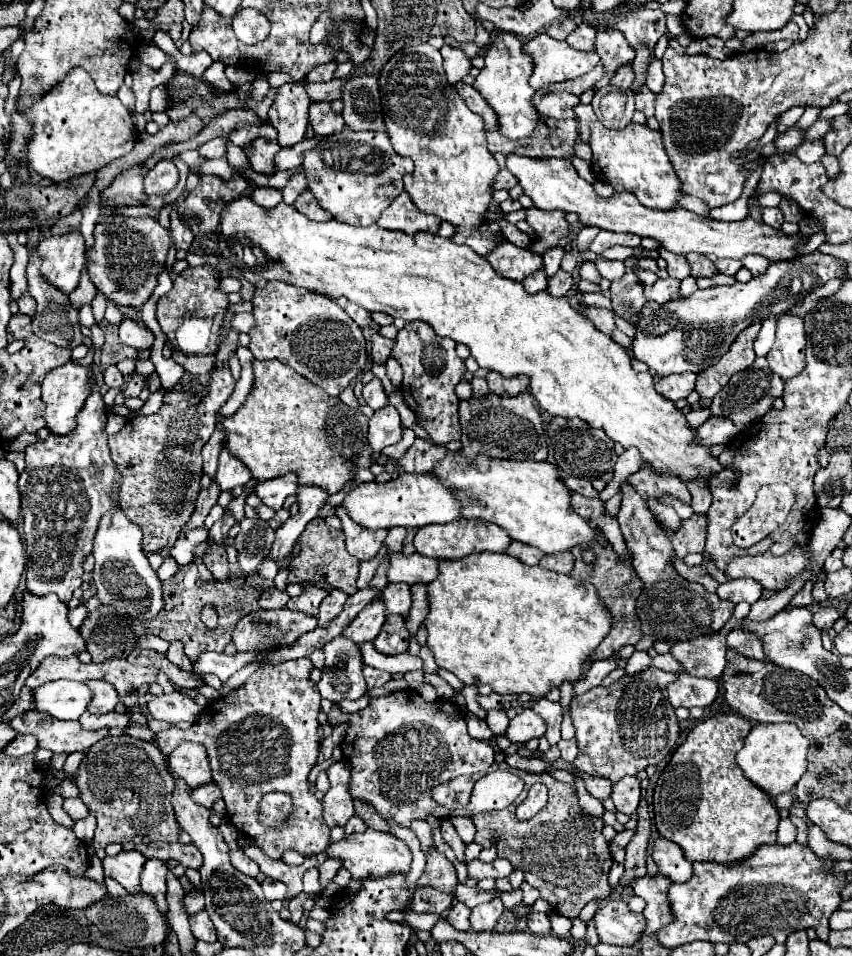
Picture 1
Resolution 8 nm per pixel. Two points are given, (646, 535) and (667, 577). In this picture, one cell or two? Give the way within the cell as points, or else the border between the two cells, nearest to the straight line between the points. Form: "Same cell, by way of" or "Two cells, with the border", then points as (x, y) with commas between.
Same cell, by way of (642, 556)

